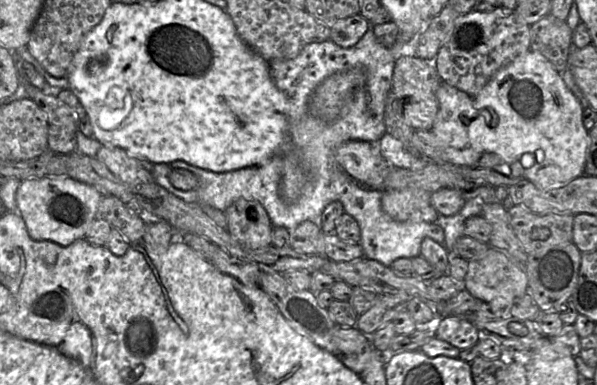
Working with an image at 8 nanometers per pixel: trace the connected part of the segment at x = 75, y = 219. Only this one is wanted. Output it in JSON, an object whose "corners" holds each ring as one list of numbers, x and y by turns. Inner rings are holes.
{"corners":[[68,176,34,177,20,182,16,212,33,240,67,247,84,239,86,229,98,217,101,197,93,187]]}

